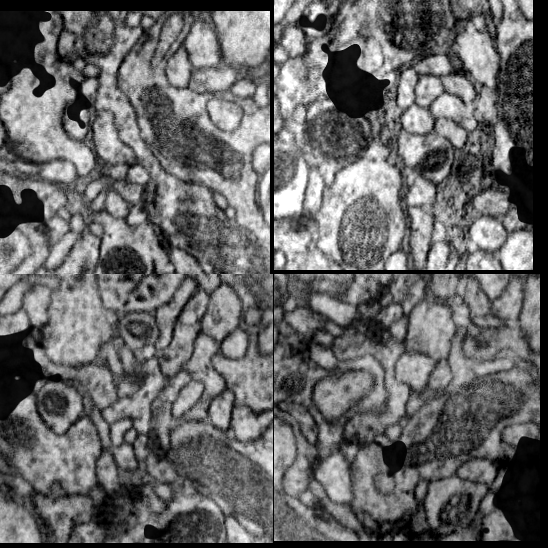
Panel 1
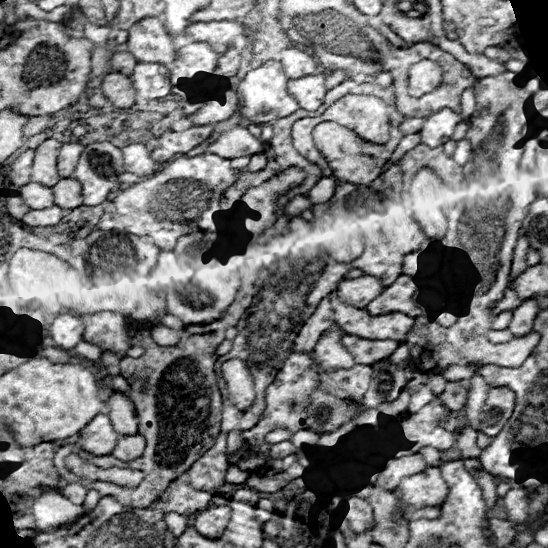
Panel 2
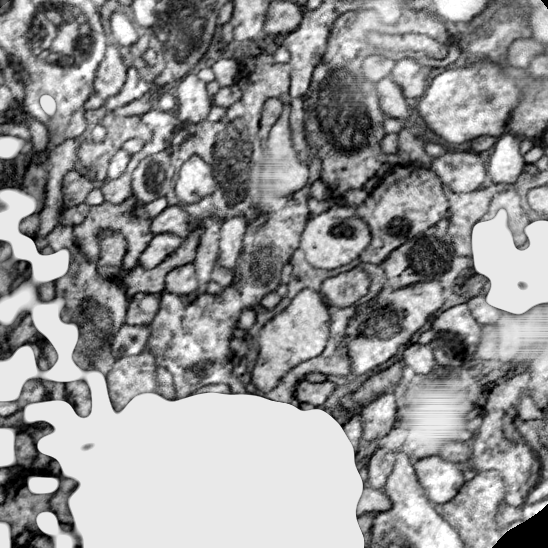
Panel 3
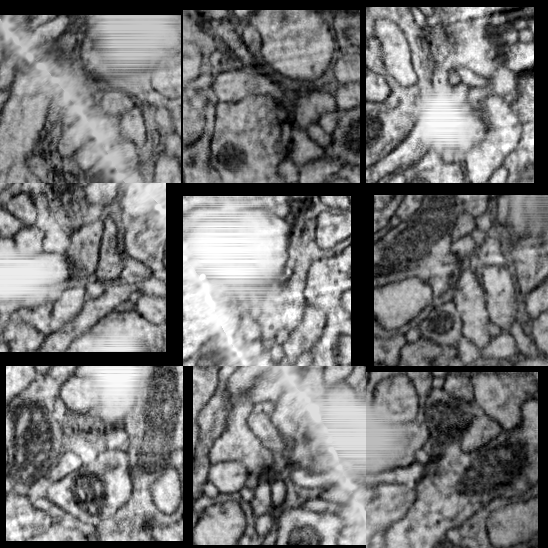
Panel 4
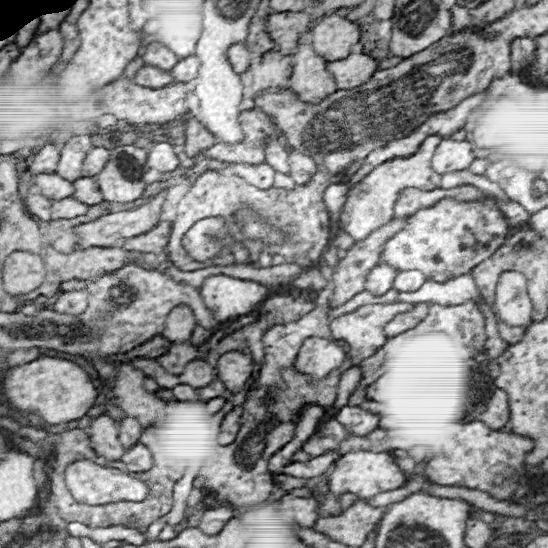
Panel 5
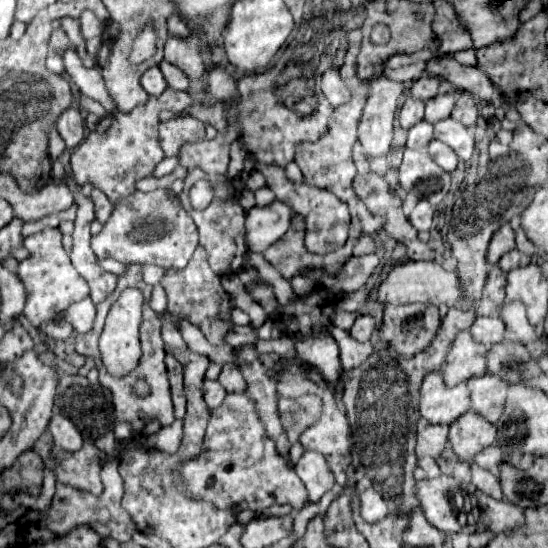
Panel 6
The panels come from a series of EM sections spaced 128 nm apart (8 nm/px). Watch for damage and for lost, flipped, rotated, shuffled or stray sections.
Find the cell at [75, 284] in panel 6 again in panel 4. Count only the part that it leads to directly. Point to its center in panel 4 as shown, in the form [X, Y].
[499, 284]

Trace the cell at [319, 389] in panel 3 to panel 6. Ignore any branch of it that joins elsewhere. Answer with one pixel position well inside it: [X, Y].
[353, 354]

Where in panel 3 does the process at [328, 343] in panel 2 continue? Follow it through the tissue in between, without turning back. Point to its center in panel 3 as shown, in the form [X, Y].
[206, 258]

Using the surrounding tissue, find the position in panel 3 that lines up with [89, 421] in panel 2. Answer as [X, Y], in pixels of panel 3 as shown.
[429, 87]

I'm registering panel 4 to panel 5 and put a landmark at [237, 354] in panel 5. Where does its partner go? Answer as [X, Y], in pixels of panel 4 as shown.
[324, 230]

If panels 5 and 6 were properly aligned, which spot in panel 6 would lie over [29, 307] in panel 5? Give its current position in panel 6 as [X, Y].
[338, 35]

